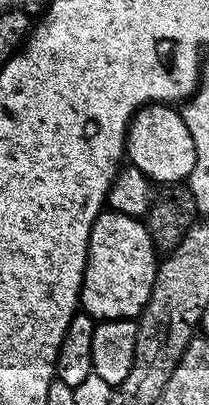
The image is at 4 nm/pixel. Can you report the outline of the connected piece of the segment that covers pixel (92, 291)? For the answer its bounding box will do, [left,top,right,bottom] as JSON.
[79,211,158,321]

